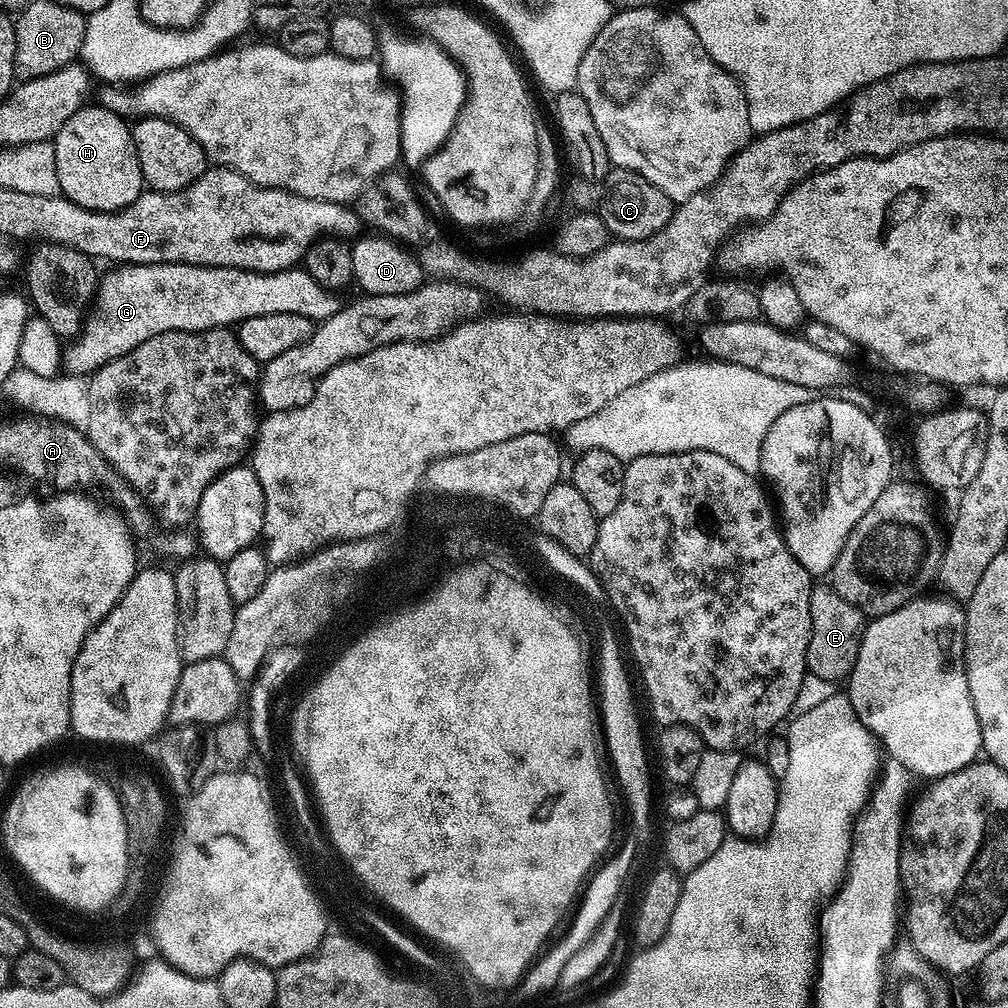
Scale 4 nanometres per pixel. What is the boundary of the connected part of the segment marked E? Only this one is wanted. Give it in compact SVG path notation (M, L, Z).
M813 587L810 594L810 638L808 639L808 672L820 680L843 681L852 673L858 654L860 635L864 633L864 613L850 606L832 587Z

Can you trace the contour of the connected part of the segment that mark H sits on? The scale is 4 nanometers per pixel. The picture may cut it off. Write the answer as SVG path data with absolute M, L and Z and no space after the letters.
M103 106L79 108L58 130L54 138L57 158L57 174L63 199L73 200L79 208L91 212L121 212L145 191L144 175L138 162L136 147L132 141L129 121Z

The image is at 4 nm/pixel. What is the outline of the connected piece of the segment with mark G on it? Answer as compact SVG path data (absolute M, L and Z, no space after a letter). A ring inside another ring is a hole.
M126 264L113 267L113 272L103 273L99 281L94 307L91 309L89 320L83 335L75 341L72 349L68 348L66 352L66 368L69 373L74 375L88 376L98 371L103 364L108 364L114 358L134 350L134 346L142 346L146 338L154 338L154 334L166 334L167 332L201 332L211 328L226 328L239 325L240 321L246 318L258 318L258 314L302 314L302 318L310 318L314 322L328 320L340 311L342 301L339 300L337 293L326 285L318 283L311 274L304 271L303 267L281 268L279 272L253 272L246 268L203 268L197 264Z

